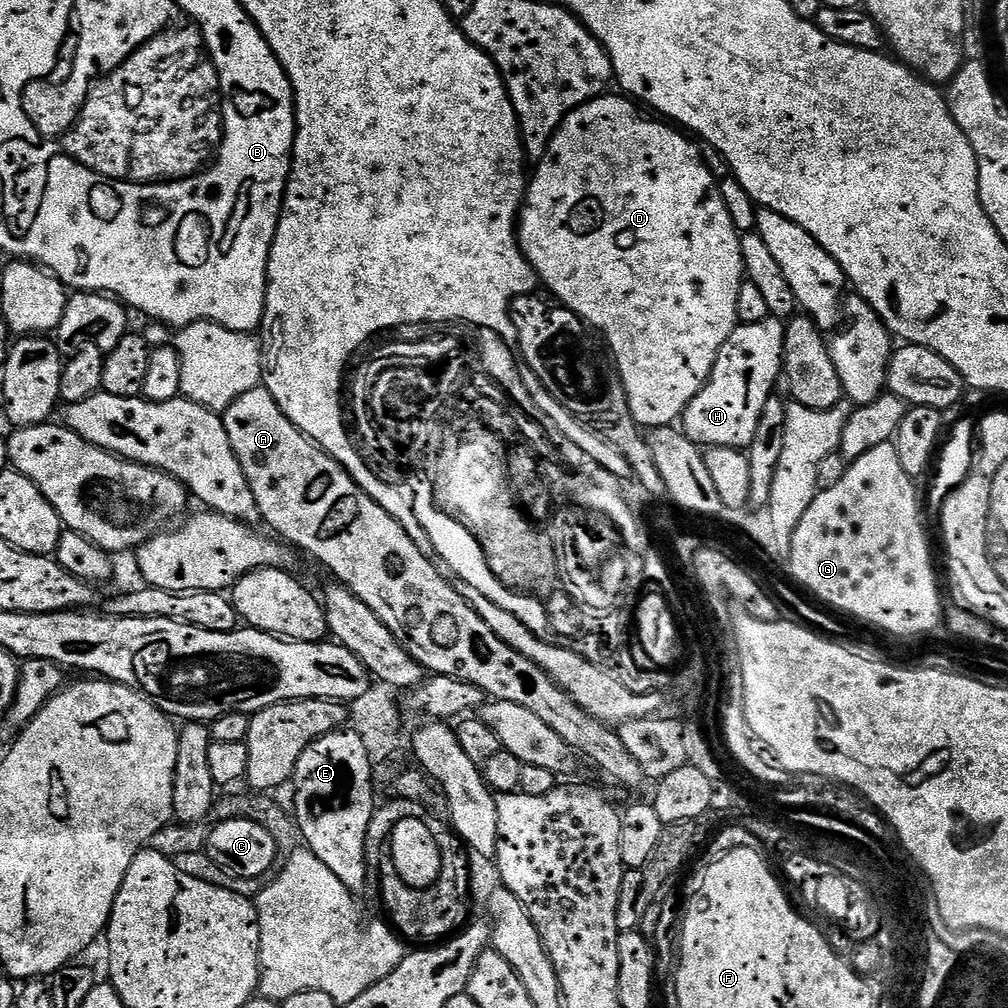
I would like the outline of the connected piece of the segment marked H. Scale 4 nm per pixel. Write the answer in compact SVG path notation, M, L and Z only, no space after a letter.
M769 318L753 324L737 323L736 329L722 346L712 367L712 376L682 417L682 431L704 448L730 446L747 450L754 442L762 406L774 395L772 388L782 376L784 367L784 326L780 318Z

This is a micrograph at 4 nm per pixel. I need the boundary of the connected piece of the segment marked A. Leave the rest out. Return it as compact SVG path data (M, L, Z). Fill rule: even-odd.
M261 386L242 394L223 413L226 434L230 434L230 446L234 446L234 454L246 474L246 482L250 482L250 490L254 490L254 498L258 502L258 510L263 523L273 528L277 537L283 538L289 545L295 546L301 553L309 552L316 560L321 560L335 579L351 590L355 596L398 638L398 642L415 660L429 673L442 676L448 680L463 680L482 689L485 697L493 700L514 702L517 706L526 706L535 716L542 718L562 742L571 746L573 753L589 756L610 779L624 788L640 788L646 784L642 766L631 757L617 731L605 721L597 720L583 708L578 707L572 697L559 687L551 676L534 662L527 660L518 650L506 646L482 618L478 618L475 610L447 584L430 566L430 562L418 550L418 546L406 534L406 530L382 506L378 506L361 490L347 470L341 468L339 462L325 454L313 444L304 433L282 414L278 402Z

